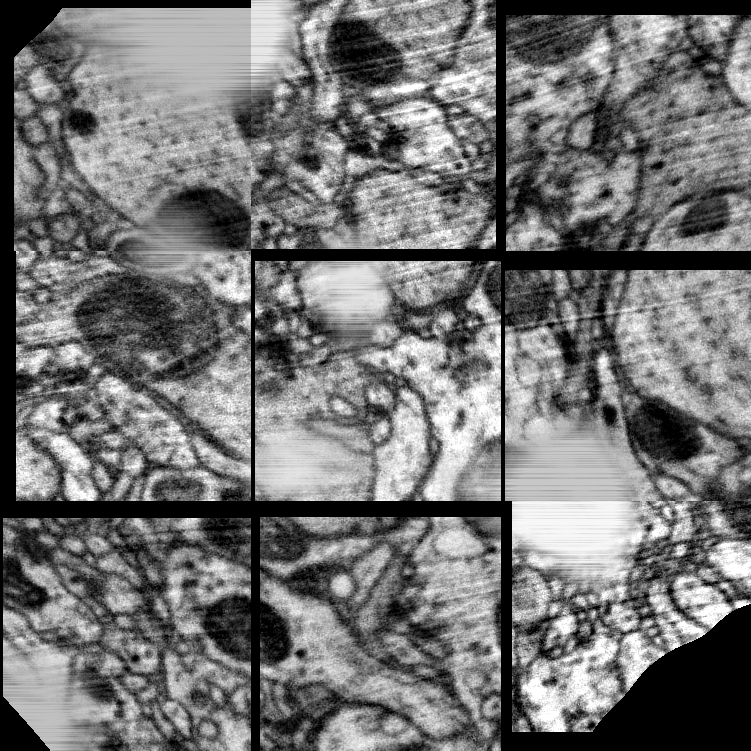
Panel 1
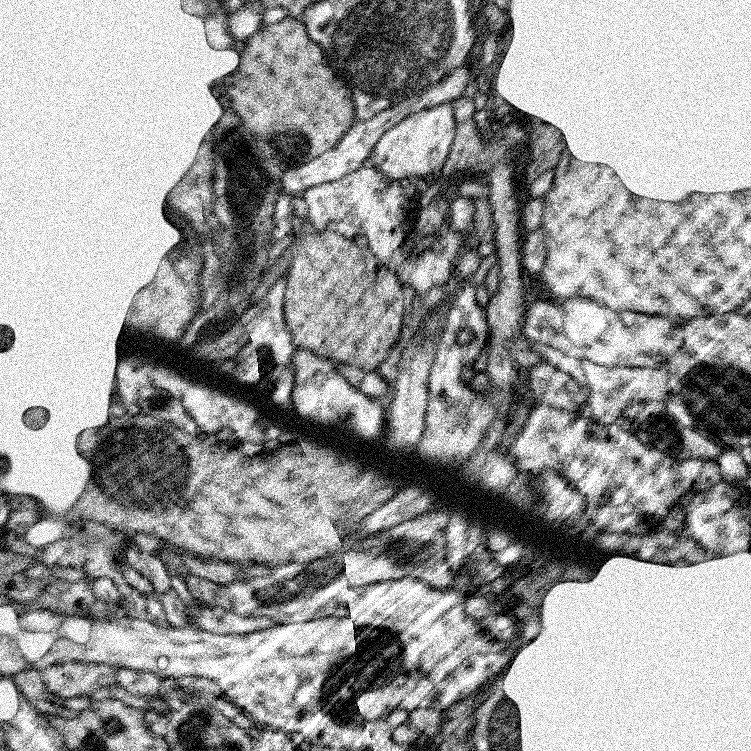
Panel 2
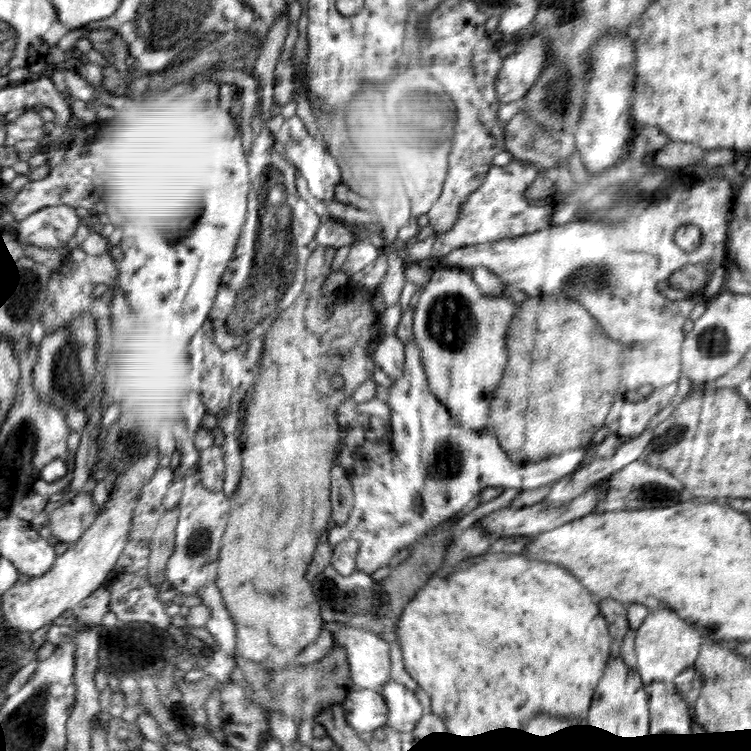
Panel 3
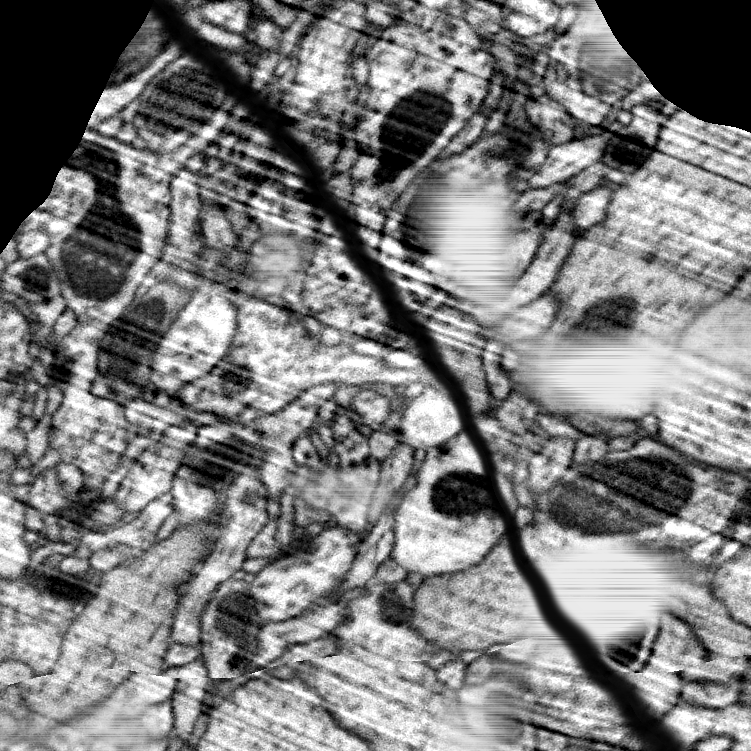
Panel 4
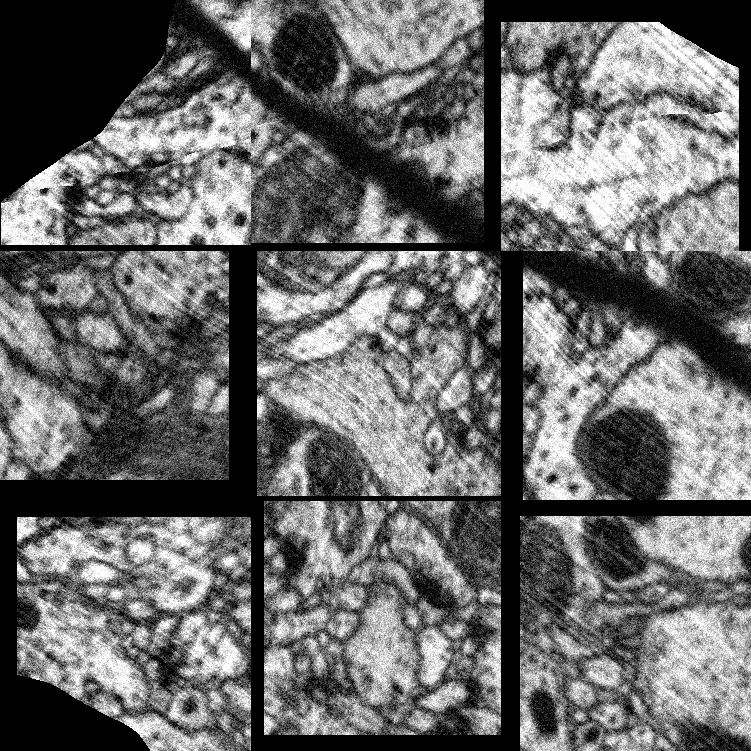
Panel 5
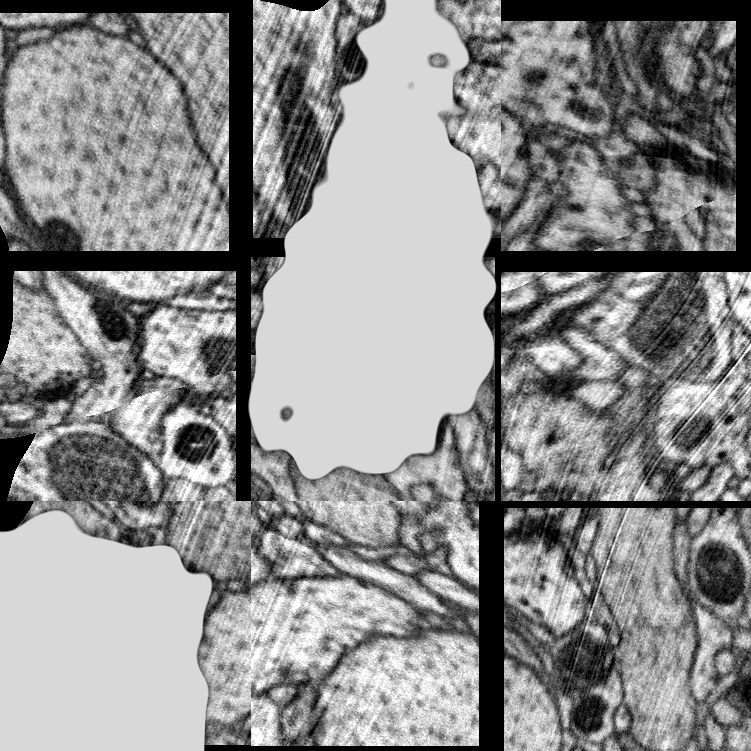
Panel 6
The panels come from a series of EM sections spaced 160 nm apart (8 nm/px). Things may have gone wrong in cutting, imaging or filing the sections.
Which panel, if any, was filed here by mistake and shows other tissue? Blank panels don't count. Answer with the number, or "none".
none

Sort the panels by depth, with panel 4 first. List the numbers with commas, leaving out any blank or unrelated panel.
4, 6, 3, 2, 1, 5

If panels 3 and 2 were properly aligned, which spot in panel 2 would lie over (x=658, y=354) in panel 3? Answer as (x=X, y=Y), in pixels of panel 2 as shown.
(x=373, y=201)

